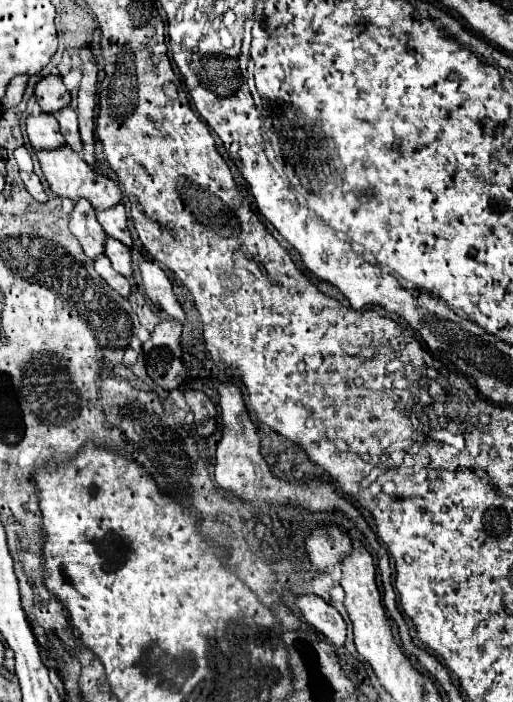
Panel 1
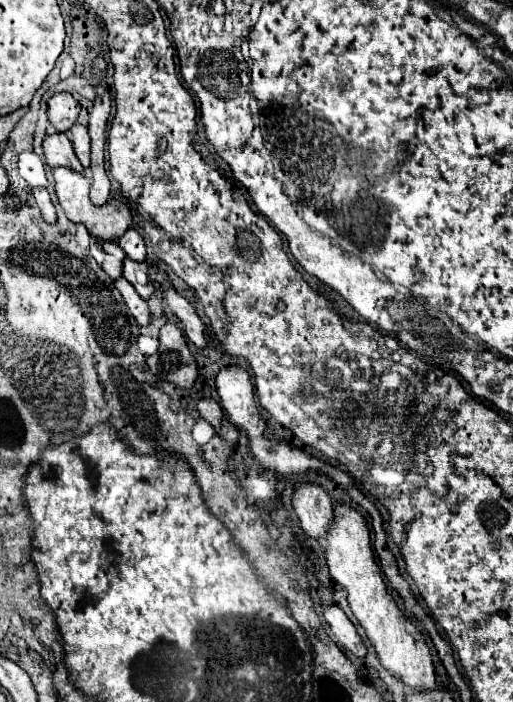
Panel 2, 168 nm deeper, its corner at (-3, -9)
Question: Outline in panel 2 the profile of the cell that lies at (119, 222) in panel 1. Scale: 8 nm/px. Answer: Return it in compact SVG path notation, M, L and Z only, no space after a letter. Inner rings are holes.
M130 227L120 239L118 239L118 245L126 251L126 255L132 259L132 261L144 261L146 259L146 247L144 247L144 239L140 237L140 233Z

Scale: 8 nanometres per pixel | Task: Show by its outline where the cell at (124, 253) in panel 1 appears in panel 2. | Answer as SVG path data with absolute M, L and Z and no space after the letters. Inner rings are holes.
M124 259L124 277L128 283L138 291L142 299L150 299L154 293L154 285L148 285L148 265L146 263L136 263L132 259Z

